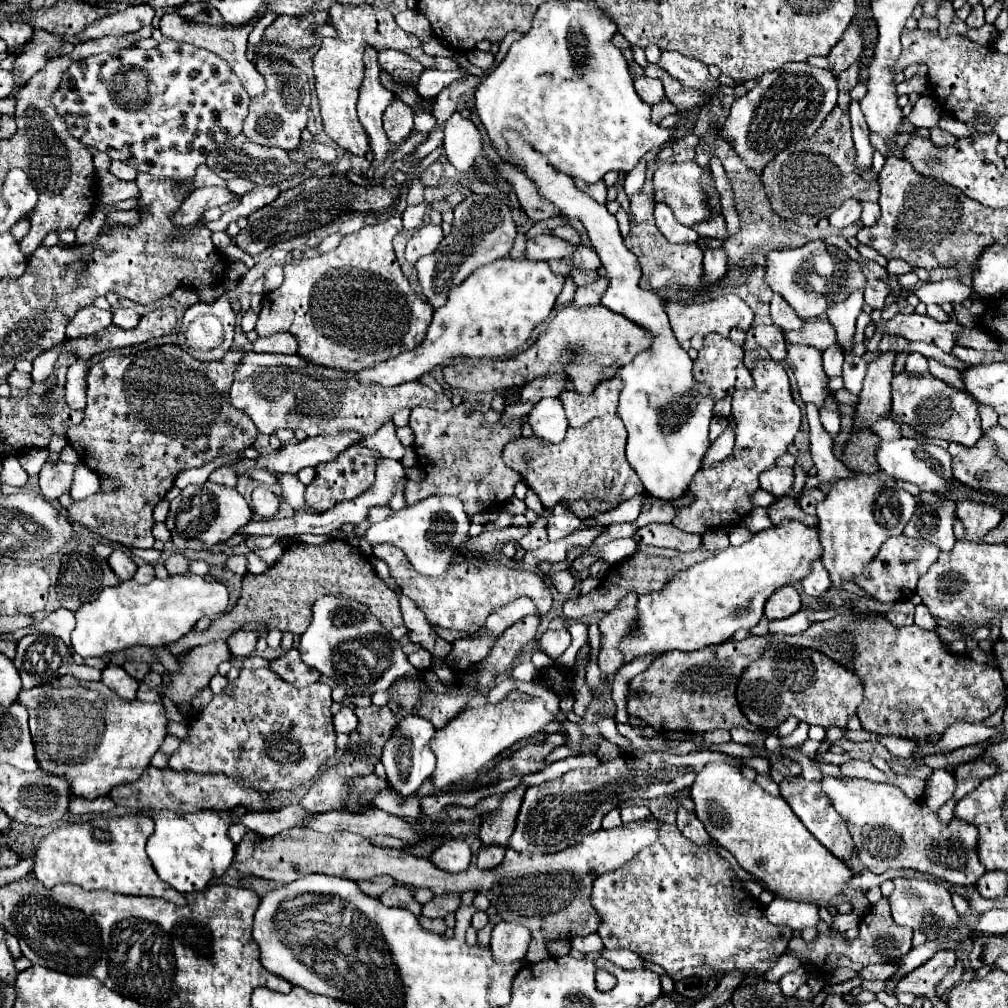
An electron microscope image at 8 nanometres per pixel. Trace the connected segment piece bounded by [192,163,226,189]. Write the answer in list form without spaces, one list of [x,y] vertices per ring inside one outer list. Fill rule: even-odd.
[[[204,163],[204,165],[200,165],[200,167],[196,169],[196,175],[194,175],[194,179],[192,179],[192,189],[198,189],[198,187],[202,187],[202,185],[224,185],[224,187],[226,187],[226,181],[220,179],[220,177]]]

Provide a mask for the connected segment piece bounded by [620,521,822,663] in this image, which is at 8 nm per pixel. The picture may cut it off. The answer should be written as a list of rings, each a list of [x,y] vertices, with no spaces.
[[[782,523],[780,527],[772,527],[756,533],[750,541],[740,547],[728,547],[714,557],[696,563],[688,571],[680,571],[668,579],[662,591],[652,591],[648,595],[640,595],[636,603],[636,625],[620,643],[620,653],[624,655],[624,663],[630,663],[638,657],[646,655],[664,655],[668,651],[700,651],[710,645],[720,645],[728,641],[738,629],[752,629],[764,615],[766,599],[782,585],[790,585],[794,581],[804,579],[810,571],[810,563],[822,557],[822,547],[816,535],[816,529],[804,527],[802,523]]]

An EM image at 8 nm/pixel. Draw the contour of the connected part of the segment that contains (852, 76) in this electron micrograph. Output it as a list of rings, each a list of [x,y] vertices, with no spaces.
[[[856,61],[836,77],[838,91],[840,91],[838,103],[828,113],[820,129],[812,137],[782,149],[776,155],[776,159],[772,159],[764,167],[762,183],[772,203],[772,209],[780,217],[794,221],[798,225],[814,227],[822,217],[828,217],[846,199],[878,201],[880,193],[878,193],[878,179],[874,177],[874,171],[860,175],[860,171],[856,171],[854,167],[856,151],[854,151],[850,119],[848,119],[848,103],[850,103],[848,91],[858,83],[858,71],[860,71],[860,63]]]

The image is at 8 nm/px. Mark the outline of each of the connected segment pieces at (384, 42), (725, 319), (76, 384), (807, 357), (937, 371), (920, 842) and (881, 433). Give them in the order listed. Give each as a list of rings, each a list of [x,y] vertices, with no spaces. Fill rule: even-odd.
[[[334,3],[330,7],[330,19],[336,29],[336,37],[324,37],[316,55],[314,55],[314,83],[316,95],[320,103],[320,117],[326,135],[336,141],[344,151],[350,155],[366,157],[368,153],[368,135],[358,121],[356,103],[360,95],[360,87],[364,81],[364,51],[366,45],[382,51],[382,49],[396,49],[406,53],[408,57],[422,63],[424,69],[436,69],[436,59],[426,55],[422,49],[422,41],[416,35],[402,31],[394,15],[384,7],[374,5],[342,5]]]
[[[728,293],[716,299],[708,299],[702,303],[690,303],[690,305],[678,305],[678,303],[666,303],[666,313],[670,317],[670,325],[674,331],[674,337],[678,343],[684,343],[692,339],[692,335],[708,335],[708,333],[720,333],[720,335],[729,335],[732,329],[750,329],[754,311],[748,307],[746,301],[742,301],[738,295]]]
[[[82,357],[76,359],[76,363],[70,365],[66,375],[66,397],[72,409],[84,409],[86,405],[86,375],[88,375],[90,363]]]
[[[788,345],[786,363],[792,371],[796,371],[802,401],[816,405],[818,409],[826,407],[826,399],[830,397],[830,393],[826,391],[828,375],[822,367],[822,353],[816,347]]]
[[[930,361],[930,373],[932,373],[936,379],[944,381],[946,385],[950,385],[950,387],[954,387],[954,389],[958,389],[958,391],[966,391],[966,385],[964,385],[964,381],[962,381],[960,371],[956,371],[956,369],[952,369],[952,367],[944,367],[942,363]]]
[[[824,777],[822,787],[836,811],[846,819],[858,855],[872,873],[910,867],[958,885],[974,885],[986,873],[978,859],[978,829],[972,823],[958,817],[942,823],[938,811],[932,811],[924,799],[908,799],[894,785]]]
[[[884,417],[884,419],[878,419],[870,425],[870,429],[880,437],[880,439],[894,439],[894,437],[900,437],[900,425],[894,423],[890,417]]]

